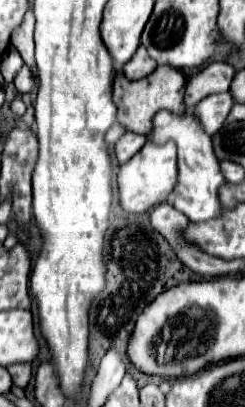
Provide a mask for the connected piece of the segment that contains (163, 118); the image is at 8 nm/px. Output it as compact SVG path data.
M169 111L157 113L153 121L153 131L149 133L153 143L175 141L177 143L177 163L179 163L179 181L173 189L175 201L173 205L189 217L191 223L201 223L209 219L217 219L223 213L223 205L219 199L219 189L225 185L225 177L221 175L219 161L213 153L211 137L203 131L199 121L193 115L171 115Z

